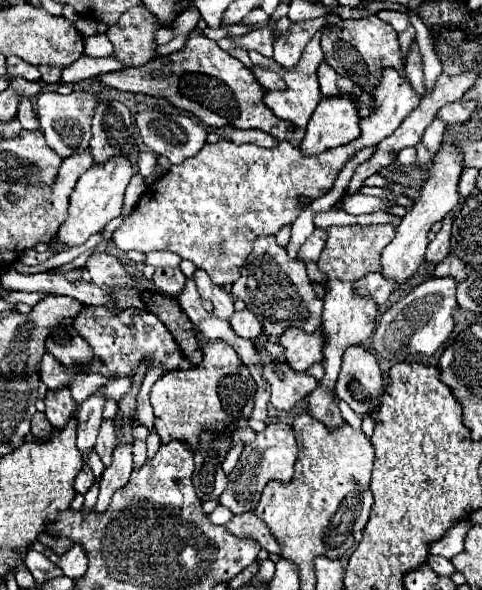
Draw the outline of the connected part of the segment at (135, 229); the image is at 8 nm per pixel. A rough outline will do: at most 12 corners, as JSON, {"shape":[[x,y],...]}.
{"shape":[[396,68],[360,138],[318,156],[206,144],[114,230],[124,252],[176,252],[224,286],[256,236],[332,188],[354,150],[418,106]]}

